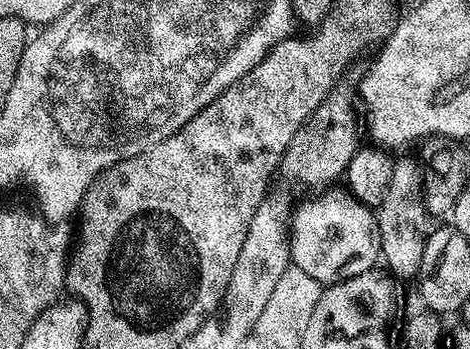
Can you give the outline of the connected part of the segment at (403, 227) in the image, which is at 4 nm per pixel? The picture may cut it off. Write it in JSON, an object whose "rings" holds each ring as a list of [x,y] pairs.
{"rings":[[[404,156],[401,160],[398,158],[392,160],[392,173],[390,182],[386,186],[386,192],[382,194],[382,202],[375,205],[374,208],[374,236],[378,241],[378,256],[382,261],[383,267],[397,281],[411,281],[415,277],[416,271],[420,268],[422,262],[422,250],[424,249],[424,236],[420,232],[420,216],[422,217],[422,193],[420,191],[420,165],[415,159]]]}

